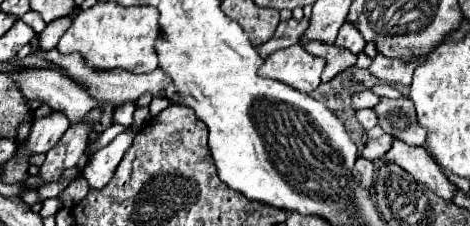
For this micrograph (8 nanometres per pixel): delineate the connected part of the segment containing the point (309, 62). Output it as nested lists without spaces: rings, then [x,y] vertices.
[[[295,44],[285,50],[273,52],[259,68],[263,78],[279,80],[299,92],[313,92],[321,84],[321,72],[325,68],[323,58],[315,58],[305,52],[303,46]]]

